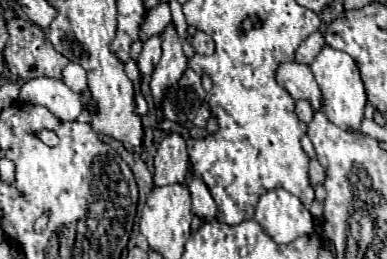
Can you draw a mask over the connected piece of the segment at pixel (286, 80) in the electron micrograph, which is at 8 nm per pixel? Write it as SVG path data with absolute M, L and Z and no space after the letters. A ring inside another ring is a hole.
M296 61L282 63L276 69L276 81L294 99L308 99L316 111L322 107L322 97L318 97L318 83L314 81L308 65L300 65Z

